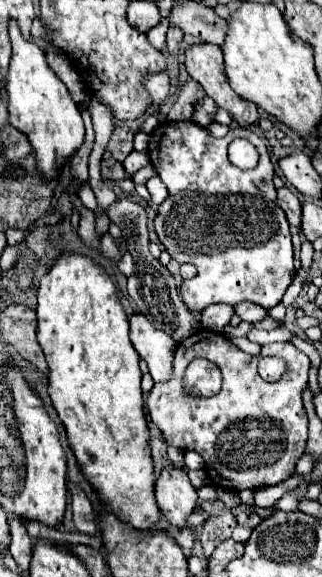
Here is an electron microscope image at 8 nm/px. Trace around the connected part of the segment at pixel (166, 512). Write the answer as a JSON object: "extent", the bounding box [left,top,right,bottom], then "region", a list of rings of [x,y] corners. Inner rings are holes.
{"extent":[156,465,196,527],"region":[[[166,465],[156,479],[156,499],[162,515],[172,527],[184,527],[186,517],[196,507],[196,489],[192,487],[184,469]]]}

